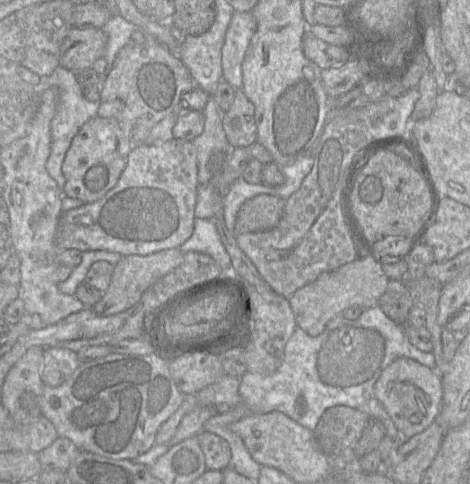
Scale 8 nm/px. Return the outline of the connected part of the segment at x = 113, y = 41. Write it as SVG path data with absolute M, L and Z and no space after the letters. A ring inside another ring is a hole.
M112 15L110 19L101 28L108 37L104 58L107 62L105 72L100 75L99 89L101 94L101 86L106 76L110 73L114 60L118 52L131 42L131 35L138 27L128 22L120 15Z

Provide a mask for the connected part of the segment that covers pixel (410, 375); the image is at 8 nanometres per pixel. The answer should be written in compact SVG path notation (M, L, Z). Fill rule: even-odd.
M400 357L382 371L374 384L374 394L402 438L409 439L428 428L439 414L442 403L441 375L414 359Z

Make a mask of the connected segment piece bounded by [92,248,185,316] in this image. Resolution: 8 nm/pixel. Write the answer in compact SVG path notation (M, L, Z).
M170 248L149 255L123 256L114 266L108 289L102 293L92 310L99 316L111 316L129 309L140 300L144 291L153 283L181 265L184 254L179 248Z

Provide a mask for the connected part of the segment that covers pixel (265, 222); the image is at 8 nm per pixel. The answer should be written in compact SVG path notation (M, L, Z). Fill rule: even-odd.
M259 194L246 200L239 208L234 234L261 232L274 228L280 221L286 200Z

